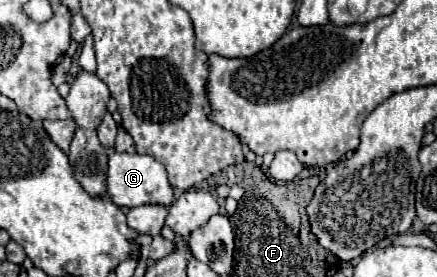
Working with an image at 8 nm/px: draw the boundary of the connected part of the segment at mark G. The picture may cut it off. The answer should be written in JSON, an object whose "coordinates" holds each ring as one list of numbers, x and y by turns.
{"coordinates":[[111,153,107,157,107,197,119,207,137,207,145,203,169,205,173,201,173,189,167,181,167,171,159,161,139,153]]}

